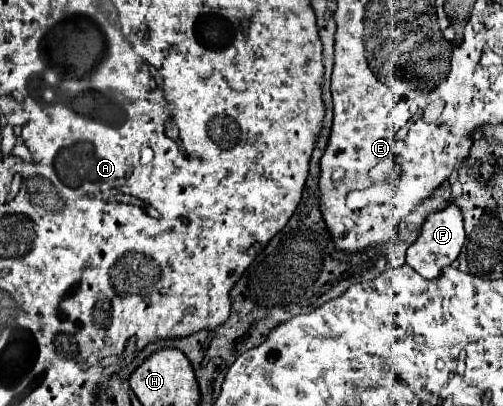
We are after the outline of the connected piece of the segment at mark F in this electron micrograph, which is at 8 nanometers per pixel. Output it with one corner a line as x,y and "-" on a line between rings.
447,205
445,209
437,209
429,213
429,217
425,217
417,241
407,249
407,265
411,265
425,279
435,279
443,267
451,265
457,259
463,243
465,243
463,213
457,205

